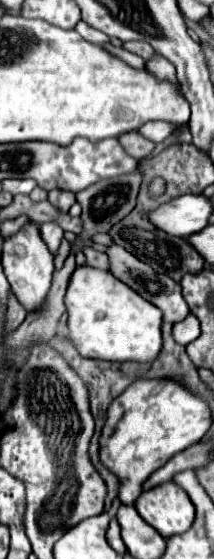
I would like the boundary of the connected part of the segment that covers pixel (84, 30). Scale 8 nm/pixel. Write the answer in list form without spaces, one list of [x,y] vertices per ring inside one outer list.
[[[80,22],[74,30],[76,30],[84,40],[88,40],[88,42],[92,42],[92,44],[104,44],[104,42],[108,42],[108,40],[110,40],[106,34],[102,34],[100,30],[92,28],[92,26],[90,26],[90,24],[86,24],[86,22]]]

